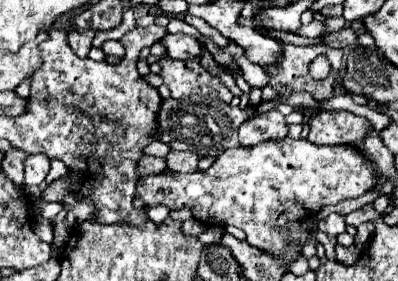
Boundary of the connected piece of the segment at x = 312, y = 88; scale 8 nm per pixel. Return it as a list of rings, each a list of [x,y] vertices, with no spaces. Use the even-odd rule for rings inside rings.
[[[286,44],[280,64],[276,68],[266,68],[266,72],[270,74],[270,86],[276,92],[284,92],[284,96],[290,96],[294,92],[308,92],[318,102],[328,100],[338,80],[338,70],[342,68],[342,50],[338,50],[334,56],[332,54],[334,50],[326,50],[326,45],[302,47]],[[320,54],[328,58],[332,72],[324,80],[314,80],[308,72],[308,66]]]

